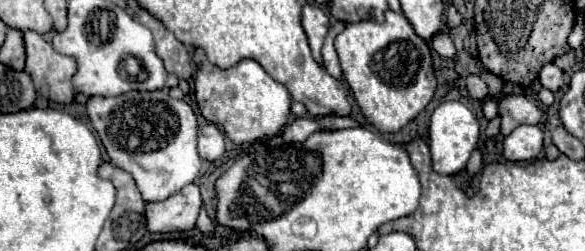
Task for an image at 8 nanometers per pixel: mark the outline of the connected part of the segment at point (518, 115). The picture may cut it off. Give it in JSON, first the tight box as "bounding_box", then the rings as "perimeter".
{"bounding_box":[499,94,541,136],"perimeter":[[[509,94],[499,100],[499,116],[501,116],[501,134],[507,136],[519,124],[539,124],[541,110],[523,94]]]}

